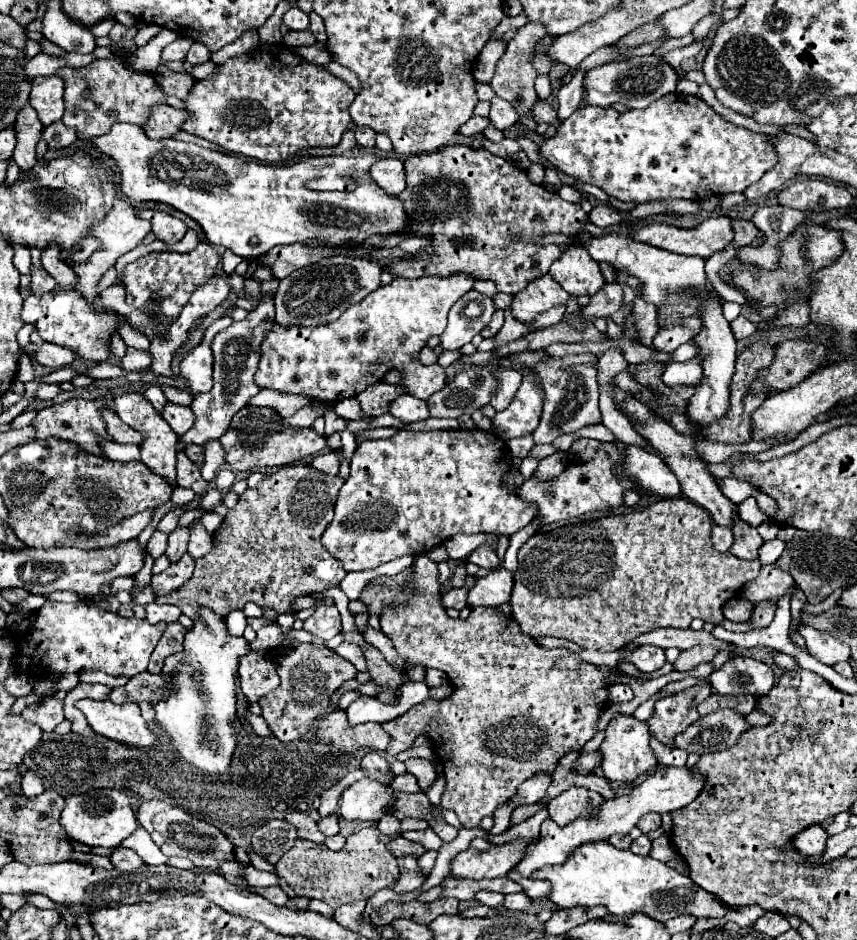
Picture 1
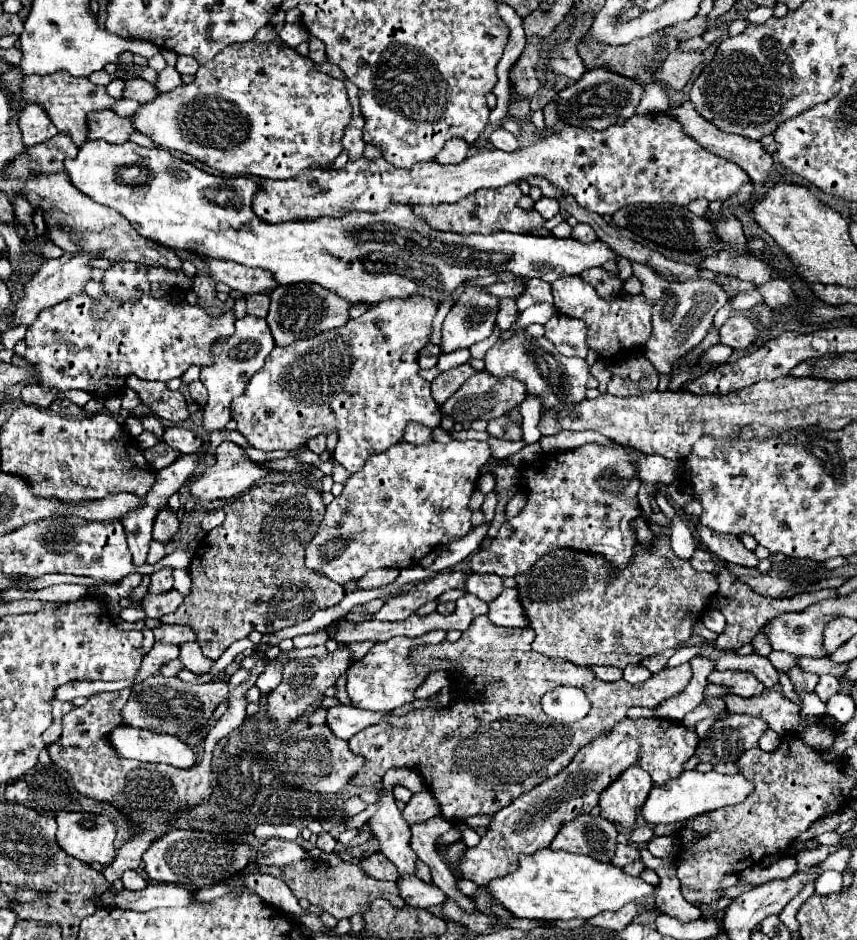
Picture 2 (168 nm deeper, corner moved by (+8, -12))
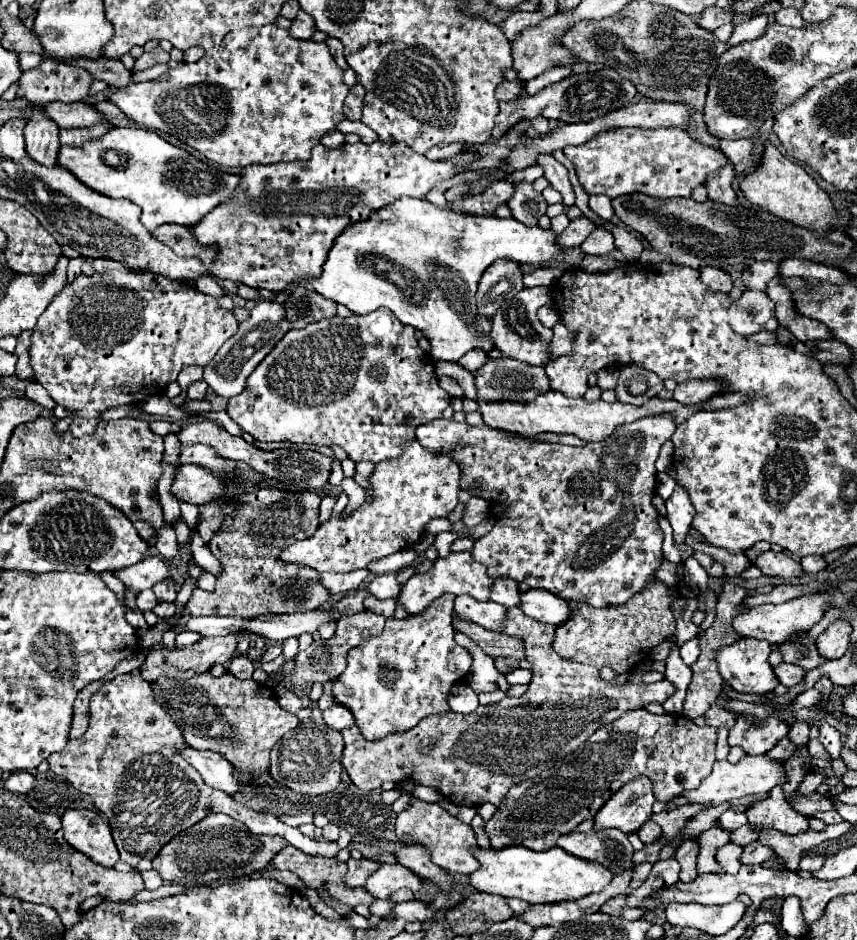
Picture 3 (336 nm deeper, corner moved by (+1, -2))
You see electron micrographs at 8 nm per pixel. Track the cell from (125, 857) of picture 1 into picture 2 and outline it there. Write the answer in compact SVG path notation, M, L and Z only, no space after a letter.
M125 870L121 876L121 882L127 890L143 890L147 886L147 880L137 870Z

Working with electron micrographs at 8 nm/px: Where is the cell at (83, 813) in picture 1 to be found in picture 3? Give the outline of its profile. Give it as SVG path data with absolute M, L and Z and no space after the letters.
M66 810L62 816L64 840L92 862L114 868L120 860L108 822L92 810Z

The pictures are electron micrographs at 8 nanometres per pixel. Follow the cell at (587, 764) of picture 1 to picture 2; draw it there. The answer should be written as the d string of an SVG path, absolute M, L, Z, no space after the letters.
M627 718L609 734L599 736L589 746L581 748L571 764L557 776L535 786L531 792L521 794L509 806L497 812L481 842L473 848L467 848L459 864L461 878L487 886L491 880L507 876L515 870L521 856L533 856L537 850L549 848L551 840L567 820L573 820L583 812L591 812L599 804L599 794L625 768L637 764L651 774L653 784L663 786L669 778L675 778L683 772L683 762L693 756L697 744L697 734L687 730L681 722L659 718Z

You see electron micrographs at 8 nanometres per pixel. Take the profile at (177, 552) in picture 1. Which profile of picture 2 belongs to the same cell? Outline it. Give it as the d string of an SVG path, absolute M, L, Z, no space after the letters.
M167 566L167 568L161 568L151 574L151 586L149 586L151 592L159 594L159 592L167 592L171 588L173 588L173 568Z

